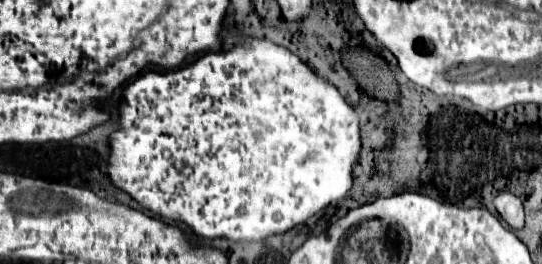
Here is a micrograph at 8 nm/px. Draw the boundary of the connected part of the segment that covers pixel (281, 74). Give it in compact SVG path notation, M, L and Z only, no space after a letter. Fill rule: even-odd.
M249 37L243 43L233 45L231 49L219 49L215 53L205 53L197 61L189 63L187 67L179 67L177 71L167 71L167 73L145 71L143 75L135 77L135 81L131 81L121 93L119 129L109 135L107 145L109 145L107 177L111 185L125 191L145 211L151 211L153 215L167 219L167 221L181 219L181 223L185 223L189 231L193 229L191 233L201 239L225 237L231 243L259 243L273 235L283 235L303 225L309 217L313 217L315 213L319 213L333 201L343 199L349 193L349 189L353 187L353 171L361 157L359 155L361 153L361 129L359 129L357 111L345 101L345 97L339 93L339 89L331 81L327 81L325 77L319 77L309 65L305 65L289 49L275 45L269 39ZM327 167L329 169L339 167L341 177L325 177Z

